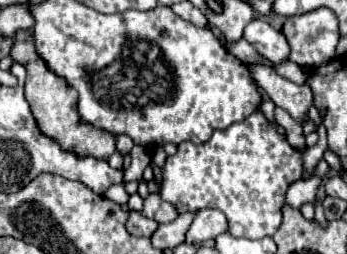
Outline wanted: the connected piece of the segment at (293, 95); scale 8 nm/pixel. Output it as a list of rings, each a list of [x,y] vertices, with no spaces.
[[[247,65],[253,73],[253,79],[265,89],[269,99],[277,105],[289,111],[289,115],[297,123],[305,123],[309,119],[309,107],[313,93],[307,85],[295,85],[285,77],[279,77],[271,67],[263,65]]]

